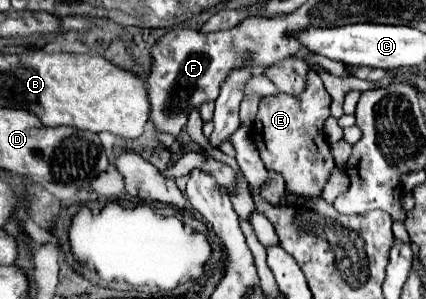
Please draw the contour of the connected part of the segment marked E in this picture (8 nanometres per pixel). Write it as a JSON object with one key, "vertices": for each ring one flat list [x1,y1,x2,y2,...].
{"vertices":[[316,71,308,73,308,85,300,97,280,93,278,97,264,97,260,101,256,121,254,121,254,141,260,147,266,147,268,153,260,153,266,161,266,169,278,171,286,179,286,195,298,195,308,199,318,199,322,187,328,181,328,175,334,167,330,149,320,149,316,143,324,139,322,125,330,117,330,95,326,93]]}

